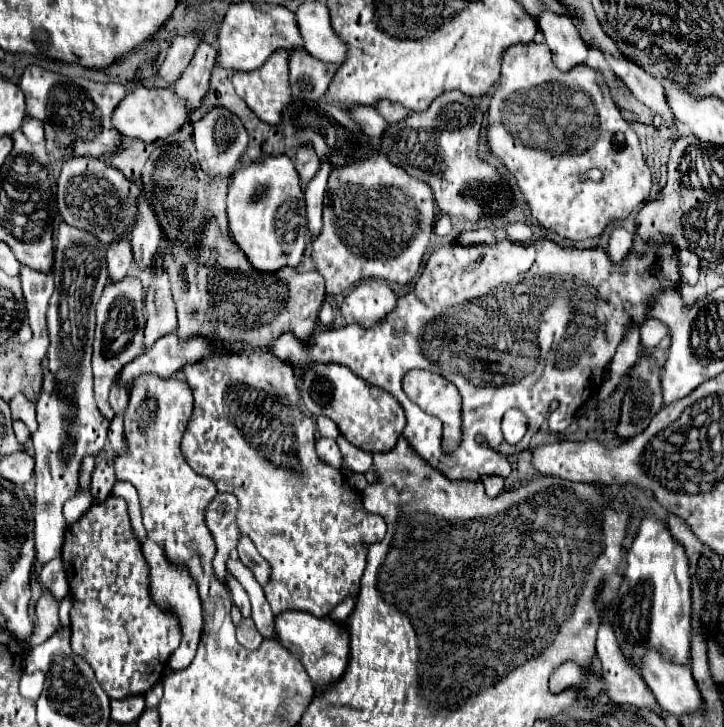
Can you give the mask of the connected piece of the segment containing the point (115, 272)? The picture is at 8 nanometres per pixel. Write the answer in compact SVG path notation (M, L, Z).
M123 237L115 241L111 247L107 247L107 267L109 267L109 281L117 283L125 279L129 267L131 267L131 245L129 237Z

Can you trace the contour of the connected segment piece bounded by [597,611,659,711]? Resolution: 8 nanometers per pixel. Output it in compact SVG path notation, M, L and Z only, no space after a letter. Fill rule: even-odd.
M607 611L601 613L601 627L597 631L597 655L603 665L603 677L607 695L615 703L629 703L635 707L647 707L647 709L659 709L655 703L655 697L651 697L651 691L643 683L637 669L627 661L623 655L615 633L611 629Z

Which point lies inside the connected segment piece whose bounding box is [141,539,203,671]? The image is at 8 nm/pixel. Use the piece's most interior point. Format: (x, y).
(172, 583)

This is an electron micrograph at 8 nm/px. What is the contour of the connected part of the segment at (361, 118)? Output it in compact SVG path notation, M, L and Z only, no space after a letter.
M355 107L355 111L349 111L349 115L355 117L355 121L363 127L363 135L367 137L381 137L389 127L383 115L379 115L379 111L373 107Z

